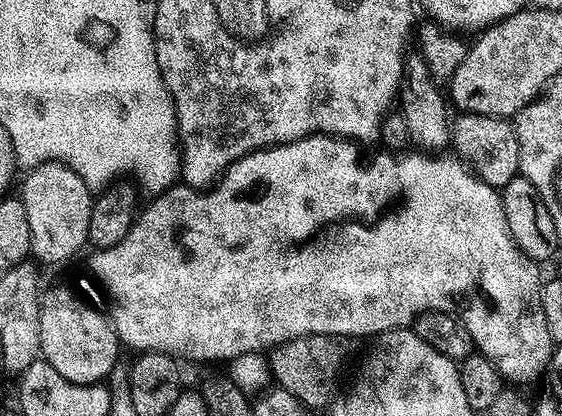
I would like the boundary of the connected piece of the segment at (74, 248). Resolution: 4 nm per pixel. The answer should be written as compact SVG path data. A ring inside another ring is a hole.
M59 161L38 165L24 177L27 178L23 181L21 200L25 215L29 215L30 256L44 266L59 265L77 256L83 245L88 244L93 190L87 186L85 179L81 179L81 175L77 175L77 171Z

